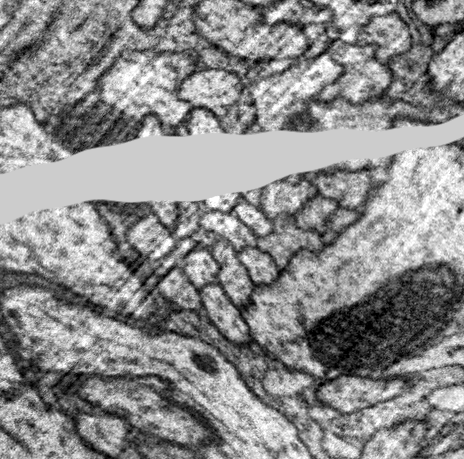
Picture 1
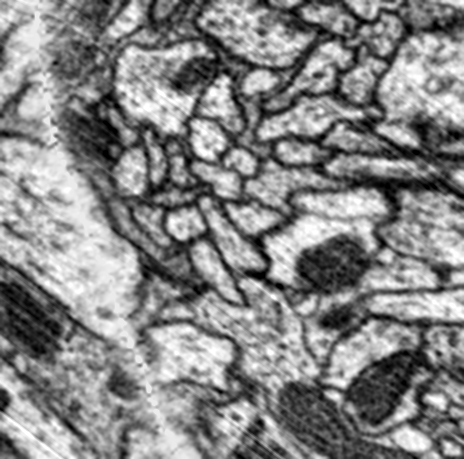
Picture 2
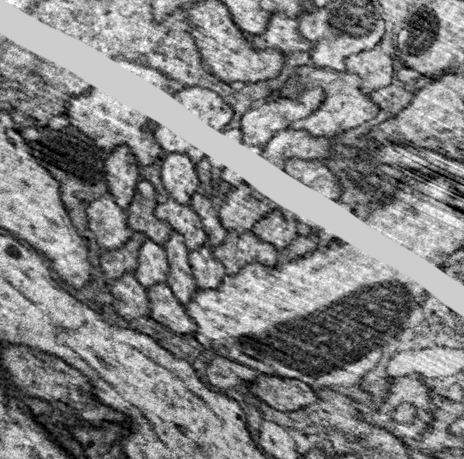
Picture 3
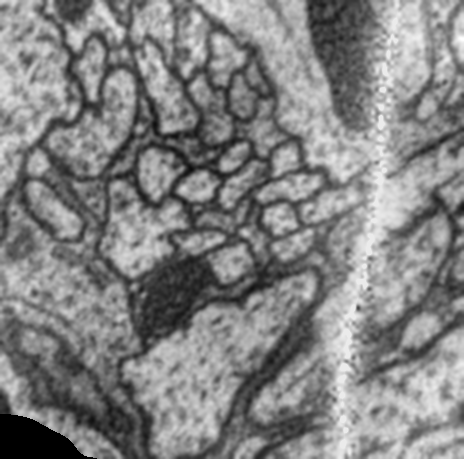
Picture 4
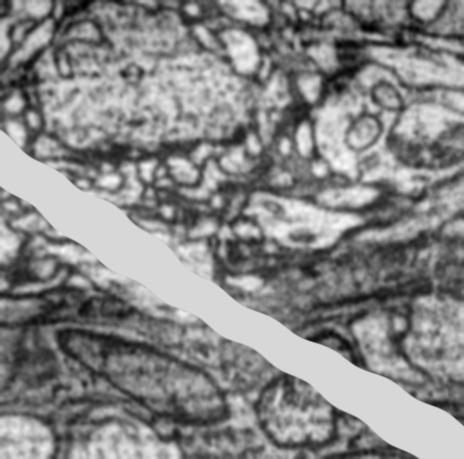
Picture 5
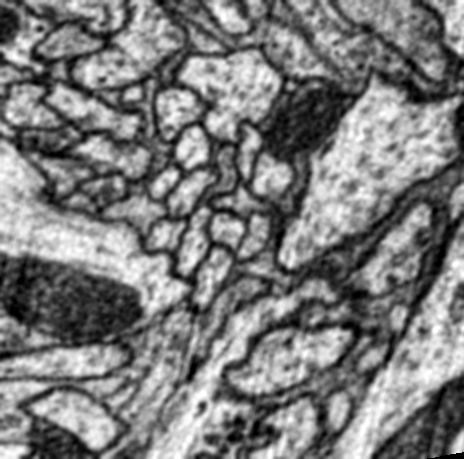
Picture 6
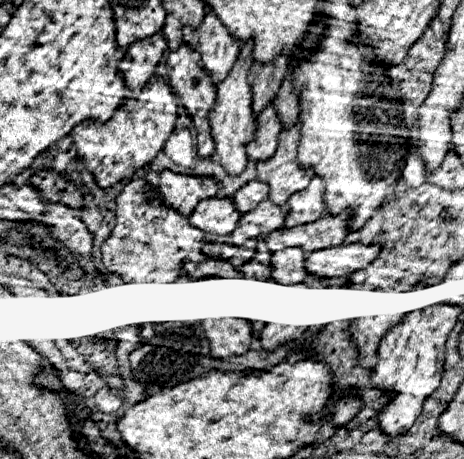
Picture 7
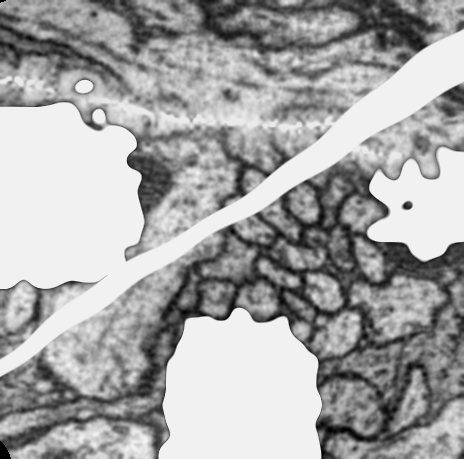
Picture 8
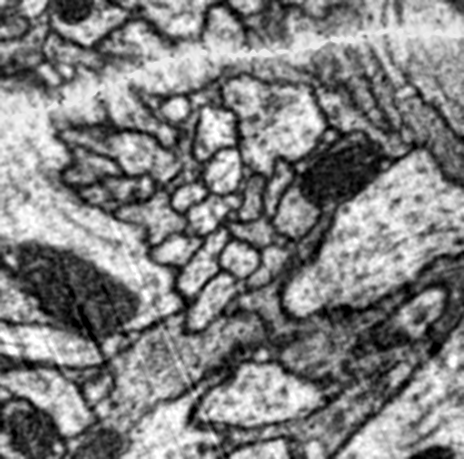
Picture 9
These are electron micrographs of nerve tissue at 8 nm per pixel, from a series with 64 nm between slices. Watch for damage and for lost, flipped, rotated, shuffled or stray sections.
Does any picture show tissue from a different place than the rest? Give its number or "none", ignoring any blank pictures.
5

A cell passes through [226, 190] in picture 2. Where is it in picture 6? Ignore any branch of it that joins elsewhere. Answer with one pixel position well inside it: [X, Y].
[181, 203]

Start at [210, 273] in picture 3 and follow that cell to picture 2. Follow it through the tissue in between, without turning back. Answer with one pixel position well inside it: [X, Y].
[252, 219]

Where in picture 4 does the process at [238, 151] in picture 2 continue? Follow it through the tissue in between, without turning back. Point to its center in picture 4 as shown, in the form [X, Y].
[238, 153]

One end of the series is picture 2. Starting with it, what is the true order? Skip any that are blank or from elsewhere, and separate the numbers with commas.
2, 7, 9, 6, 4, 1, 8, 3

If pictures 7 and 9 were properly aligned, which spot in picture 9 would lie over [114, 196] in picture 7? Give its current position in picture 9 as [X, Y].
[240, 69]

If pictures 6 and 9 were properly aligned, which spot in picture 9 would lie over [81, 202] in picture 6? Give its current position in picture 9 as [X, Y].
[110, 198]

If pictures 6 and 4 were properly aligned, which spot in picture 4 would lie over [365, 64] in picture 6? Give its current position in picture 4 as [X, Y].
[120, 354]

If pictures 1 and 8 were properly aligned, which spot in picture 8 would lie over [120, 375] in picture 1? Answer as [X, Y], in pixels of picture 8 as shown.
[298, 49]

